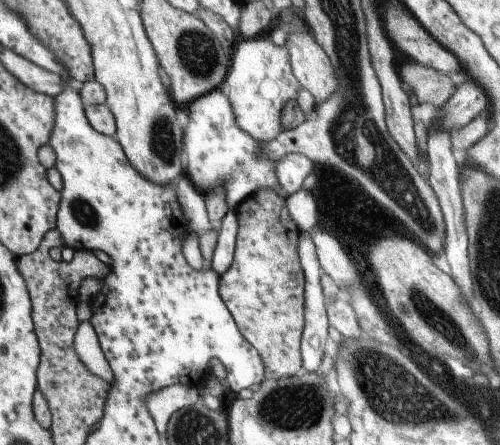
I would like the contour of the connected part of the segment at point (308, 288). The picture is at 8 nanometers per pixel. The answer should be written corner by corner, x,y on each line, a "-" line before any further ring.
299,231
298,233
298,258
304,275
304,326
300,337
301,371
315,372
324,355
323,347
325,347
325,339
328,338
327,327
329,322
325,312
326,299
320,284
323,271
318,263
314,243
309,232

